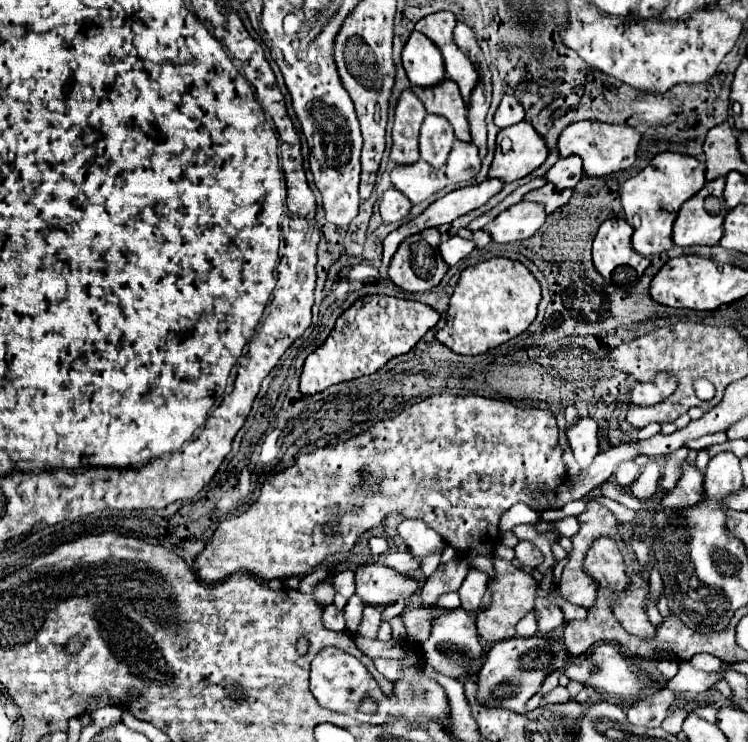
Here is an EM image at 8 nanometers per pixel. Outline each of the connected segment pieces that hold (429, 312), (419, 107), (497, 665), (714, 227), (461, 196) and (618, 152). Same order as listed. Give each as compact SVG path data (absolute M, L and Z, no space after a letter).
M388 295L360 297L338 317L328 339L306 357L300 391L304 395L314 395L330 385L374 373L392 357L408 353L438 323L438 319L440 315L436 309L418 301Z
M404 89L398 97L396 111L394 111L394 127L392 127L392 151L390 159L398 165L416 163L420 159L418 155L418 131L426 117L424 105L416 95L412 95L412 89Z
M514 637L508 641L498 641L484 655L484 665L478 671L478 703L496 709L508 709L514 713L526 713L526 701L540 691L540 685L548 673L554 669L564 669L568 665L568 653L564 647L552 639L542 637Z
M722 179L708 181L692 199L680 207L672 233L676 245L716 245L720 241L724 211L720 215L706 213L704 199L708 195L722 197Z
M488 179L488 181L482 181L480 185L468 185L468 187L462 187L462 189L456 189L456 191L446 193L444 197L440 197L438 201L434 201L432 205L428 205L428 207L424 209L424 213L420 213L420 215L414 217L412 221L400 225L398 229L394 229L392 233L386 235L386 239L384 239L384 243L382 243L382 247L384 247L384 253L382 253L382 265L388 267L392 255L396 253L398 245L400 245L406 237L410 237L410 235L414 235L414 233L418 233L418 231L422 231L422 229L428 229L428 227L440 227L440 225L444 225L444 223L450 223L450 221L458 219L460 215L466 215L468 211L472 211L472 209L484 205L484 203L486 203L492 195L496 195L502 187L504 187L502 181L498 181L498 179Z
M578 121L568 125L558 139L558 155L580 155L584 163L584 173L588 177L600 177L610 175L622 169L632 167L636 161L636 149L638 149L638 133L624 125L610 125L602 121Z

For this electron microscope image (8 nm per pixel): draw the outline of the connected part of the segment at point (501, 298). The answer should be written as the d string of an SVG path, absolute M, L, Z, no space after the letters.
M494 257L466 267L450 297L446 327L436 333L436 339L460 355L486 353L526 331L536 319L540 299L540 283L520 261Z

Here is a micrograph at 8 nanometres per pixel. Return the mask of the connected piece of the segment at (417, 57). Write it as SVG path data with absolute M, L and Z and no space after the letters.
M412 31L402 51L402 65L412 85L432 87L446 77L438 47L422 33Z

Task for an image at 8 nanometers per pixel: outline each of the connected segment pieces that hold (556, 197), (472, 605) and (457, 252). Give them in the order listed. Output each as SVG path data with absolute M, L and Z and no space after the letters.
M546 183L544 187L534 189L534 191L530 191L528 195L524 195L524 199L526 199L526 201L544 203L544 211L548 211L548 215L550 215L554 209L566 205L568 199L570 199L570 195L572 195L572 189L562 189L562 191L558 191L552 183Z
M470 569L462 587L460 587L460 601L462 601L460 607L468 613L474 613L474 615L480 613L482 597L486 593L486 585L488 585L488 575Z
M454 235L454 237L450 237L448 241L440 243L438 251L440 251L442 259L452 267L452 265L456 265L460 259L464 259L474 247L476 247L474 241L466 241L466 239Z

